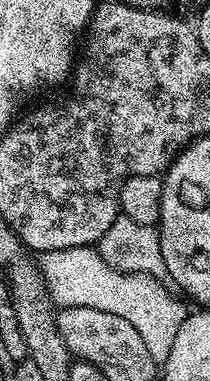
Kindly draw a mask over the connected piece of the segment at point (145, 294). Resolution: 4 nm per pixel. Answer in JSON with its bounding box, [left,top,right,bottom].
[38,246,188,365]

